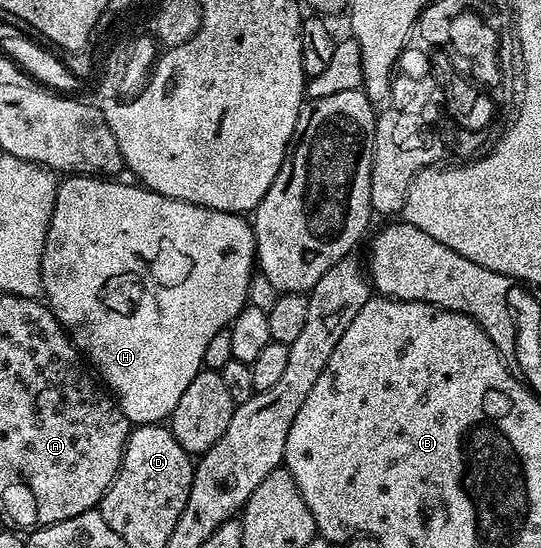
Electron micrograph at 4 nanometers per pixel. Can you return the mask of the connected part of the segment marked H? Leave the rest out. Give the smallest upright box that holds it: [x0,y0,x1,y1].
[41,175,257,426]

